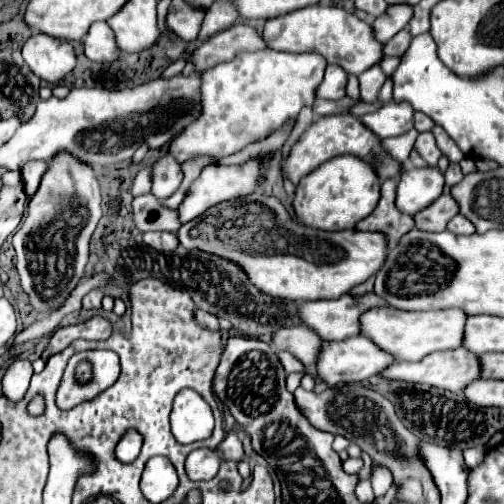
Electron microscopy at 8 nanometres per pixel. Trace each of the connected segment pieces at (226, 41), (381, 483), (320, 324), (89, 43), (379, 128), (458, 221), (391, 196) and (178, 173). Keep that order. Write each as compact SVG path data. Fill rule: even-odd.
M233 25L205 43L201 43L193 53L191 61L195 65L195 71L203 71L211 65L217 65L219 61L229 61L229 57L235 57L239 51L255 51L265 49L265 41L257 31L249 25Z
M373 469L371 483L373 483L373 491L375 491L375 503L377 503L377 499L383 497L383 493L387 493L391 487L391 473L387 473L387 469Z
M375 293L361 299L343 295L327 301L305 301L299 303L299 319L303 325L313 329L323 341L339 341L359 333L359 315L375 305L387 305Z
M97 21L95 25L89 27L87 35L83 37L83 49L87 59L99 63L113 63L119 55L111 27L103 21Z
M389 101L375 113L361 115L359 121L381 139L397 137L413 129L413 109L407 103Z
M455 215L449 223L447 223L447 229L455 235L473 235L475 233L475 227L471 225L471 221L467 221L465 217L459 217Z
M399 175L385 179L381 185L381 199L379 205L375 207L375 211L361 219L355 229L359 231L379 231L387 237L387 249L391 251L399 239L411 231L415 227L413 217L411 215L403 215L399 213L399 209L395 207L395 187L399 183Z
M163 155L155 161L153 173L151 173L151 183L153 183L151 193L157 199L171 197L179 189L181 181L183 181L181 165L171 155Z

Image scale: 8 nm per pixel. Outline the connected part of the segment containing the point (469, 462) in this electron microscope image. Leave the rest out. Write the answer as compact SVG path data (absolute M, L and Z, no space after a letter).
M479 447L479 449L465 449L463 451L463 459L465 459L465 465L471 469L473 465L477 465L479 461L483 461L483 457L485 457L485 451L483 451L483 447Z

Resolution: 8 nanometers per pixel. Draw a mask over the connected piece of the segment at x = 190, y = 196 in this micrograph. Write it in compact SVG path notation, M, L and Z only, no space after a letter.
M249 159L247 163L243 165L207 165L203 167L201 175L191 183L191 187L187 189L185 193L185 199L183 203L177 207L177 213L179 213L179 221L181 223L187 223L195 217L199 217L201 213L205 213L211 205L217 205L221 201L227 201L231 197L243 197L247 193L253 193L255 191L255 185L257 181L261 179L261 169L259 169L259 163L255 159Z

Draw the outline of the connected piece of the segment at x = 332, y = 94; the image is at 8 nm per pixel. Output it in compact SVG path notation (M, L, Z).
M329 65L325 71L325 79L319 85L317 97L341 99L341 97L345 97L345 85L347 85L347 73L343 69L339 69L337 65Z

